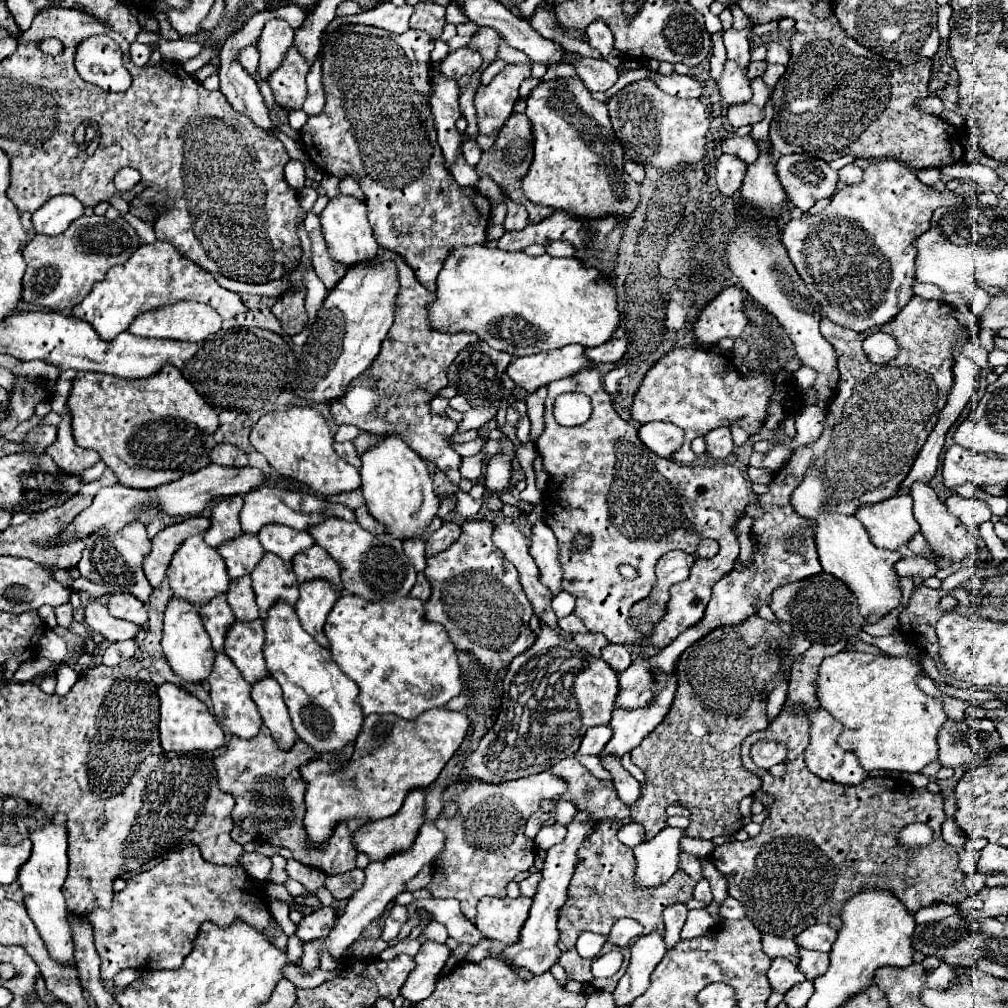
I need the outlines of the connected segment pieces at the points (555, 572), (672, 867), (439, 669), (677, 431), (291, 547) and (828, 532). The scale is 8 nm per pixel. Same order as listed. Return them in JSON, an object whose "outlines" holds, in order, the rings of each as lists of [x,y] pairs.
{"outlines":[[[[538,521],[532,529],[530,555],[540,569],[540,581],[550,589],[552,597],[562,593],[562,565],[558,555],[556,537],[544,521]]],[[[664,827],[654,839],[634,847],[634,857],[638,863],[636,869],[638,887],[662,885],[678,871],[682,839],[684,839],[684,829]]],[[[342,593],[328,615],[324,635],[330,641],[332,659],[360,689],[356,701],[364,715],[394,713],[402,719],[416,719],[428,709],[444,707],[462,689],[456,647],[440,623],[432,623],[424,617],[424,603],[420,599],[404,597],[396,599],[394,603],[370,603],[360,595]]],[[[652,421],[642,425],[638,429],[638,435],[642,443],[660,457],[674,455],[674,451],[682,447],[682,439],[684,439],[684,431],[680,427],[674,427],[672,423],[662,423],[662,421]]],[[[270,523],[270,527],[264,527],[258,533],[258,539],[266,551],[276,553],[286,561],[292,561],[296,553],[314,545],[314,539],[308,535],[308,531],[294,531],[292,527],[282,527],[278,523]]],[[[812,465],[804,473],[804,479],[794,489],[790,503],[798,515],[814,521],[814,535],[816,535],[814,539],[816,539],[816,547],[818,547],[818,555],[820,555],[820,563],[824,571],[832,573],[854,591],[860,603],[860,613],[868,619],[868,623],[876,623],[880,617],[888,615],[894,607],[900,605],[902,595],[900,595],[896,573],[894,573],[894,563],[900,561],[902,555],[896,551],[878,549],[870,541],[870,535],[866,533],[864,525],[856,517],[842,515],[830,509],[828,491],[816,465]]]]}

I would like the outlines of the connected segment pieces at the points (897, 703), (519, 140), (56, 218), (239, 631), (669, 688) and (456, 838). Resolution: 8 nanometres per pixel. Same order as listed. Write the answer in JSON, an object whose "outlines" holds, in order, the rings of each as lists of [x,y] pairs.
{"outlines":[[[[840,651],[838,655],[834,657],[828,657],[822,661],[820,665],[820,671],[818,671],[818,699],[820,699],[820,705],[834,717],[838,719],[840,723],[844,723],[844,731],[840,733],[838,737],[838,745],[848,749],[848,751],[854,751],[860,765],[866,769],[866,771],[872,771],[872,769],[884,769],[884,771],[910,771],[910,773],[918,773],[922,771],[926,765],[938,761],[938,745],[936,745],[936,737],[938,737],[938,731],[940,727],[946,723],[948,715],[944,713],[944,703],[942,699],[936,699],[936,697],[930,697],[926,695],[924,691],[920,691],[918,687],[918,677],[922,677],[924,671],[922,671],[922,665],[916,661],[916,659],[910,659],[910,657],[888,657],[888,655],[870,655],[870,653],[858,653],[858,651]]],[[[512,113],[510,119],[504,123],[504,127],[500,129],[500,135],[498,139],[494,141],[494,145],[482,153],[482,159],[480,163],[476,165],[476,171],[478,171],[478,177],[490,177],[494,183],[498,183],[506,195],[516,201],[516,203],[522,203],[526,209],[528,209],[528,215],[530,215],[530,221],[542,221],[544,217],[552,215],[552,209],[550,207],[542,207],[542,205],[536,205],[532,203],[530,199],[526,199],[526,195],[522,193],[522,179],[526,177],[528,169],[530,169],[530,163],[532,163],[532,133],[530,133],[530,121],[524,113]]],[[[58,195],[46,201],[38,211],[34,211],[32,215],[34,233],[58,235],[82,213],[84,213],[84,207],[82,203],[78,203],[78,199],[74,199],[72,195]]],[[[260,619],[250,623],[234,621],[226,631],[224,653],[234,661],[234,665],[240,669],[248,683],[256,683],[264,675],[268,675],[262,657],[262,645],[264,645],[264,627]]],[[[658,673],[658,695],[654,697],[654,701],[648,707],[642,709],[614,709],[612,711],[612,739],[606,743],[604,751],[602,751],[602,759],[608,755],[614,755],[618,759],[622,759],[626,753],[630,753],[634,747],[638,747],[638,743],[664,719],[664,715],[668,713],[672,701],[674,701],[674,693],[676,693],[676,677],[674,675],[664,675]]],[[[544,771],[538,775],[530,775],[526,779],[516,779],[508,783],[484,783],[484,781],[468,781],[468,783],[454,783],[446,787],[444,799],[456,799],[460,813],[454,819],[440,817],[436,821],[438,829],[446,835],[446,847],[442,855],[434,861],[432,867],[432,883],[426,887],[432,891],[434,897],[454,897],[460,901],[460,909],[468,919],[476,917],[476,905],[482,897],[506,897],[506,885],[520,873],[528,871],[534,865],[534,841],[524,837],[524,825],[528,817],[540,809],[540,801],[550,797],[556,799],[566,793],[566,781],[558,779],[554,773]]]]}

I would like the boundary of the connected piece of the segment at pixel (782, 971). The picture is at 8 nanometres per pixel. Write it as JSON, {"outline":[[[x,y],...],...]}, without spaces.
{"outline":[[[778,957],[778,959],[772,961],[772,965],[768,969],[768,979],[770,979],[772,989],[776,989],[780,993],[786,993],[792,985],[802,983],[806,979],[806,975],[792,961]]]}

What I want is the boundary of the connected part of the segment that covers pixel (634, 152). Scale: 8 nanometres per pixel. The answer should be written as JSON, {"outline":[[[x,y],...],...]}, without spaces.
{"outline":[[[640,79],[612,95],[608,111],[614,133],[622,143],[624,157],[628,161],[644,167],[650,165],[654,169],[676,169],[696,165],[706,155],[706,133],[710,123],[700,99],[670,97],[662,89],[654,87],[654,81]]]}

